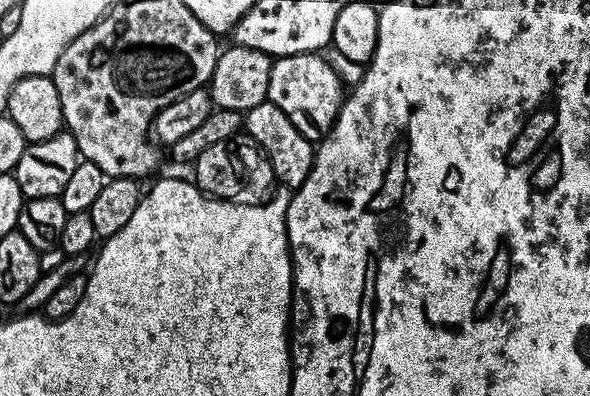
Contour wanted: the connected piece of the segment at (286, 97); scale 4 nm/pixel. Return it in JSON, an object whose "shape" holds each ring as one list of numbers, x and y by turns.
{"shape":[[305,52,280,56,274,60,272,78,268,78,266,99,280,106,284,114,288,114,292,126,296,126,296,130,300,130,304,138,320,142,330,133,338,112,342,109,344,85,325,55]]}

